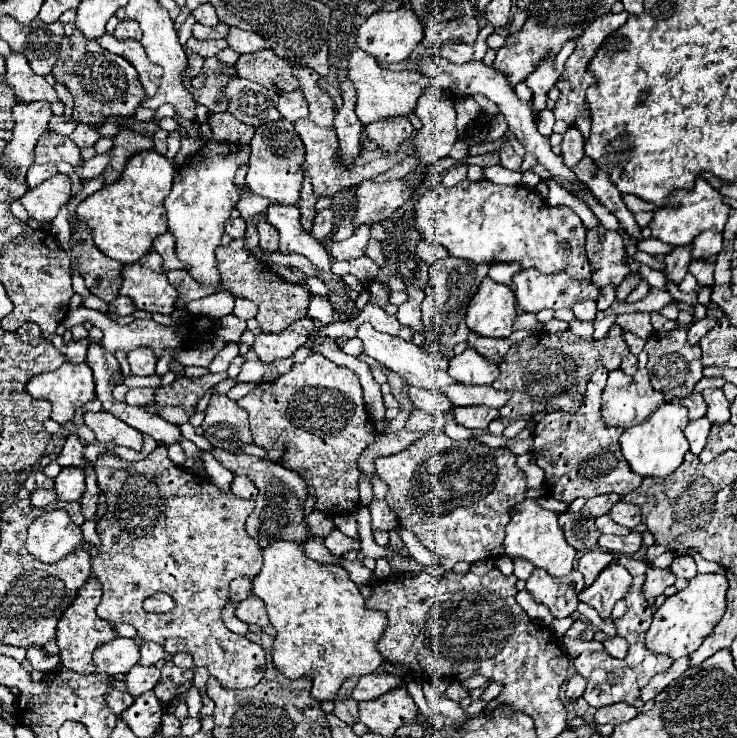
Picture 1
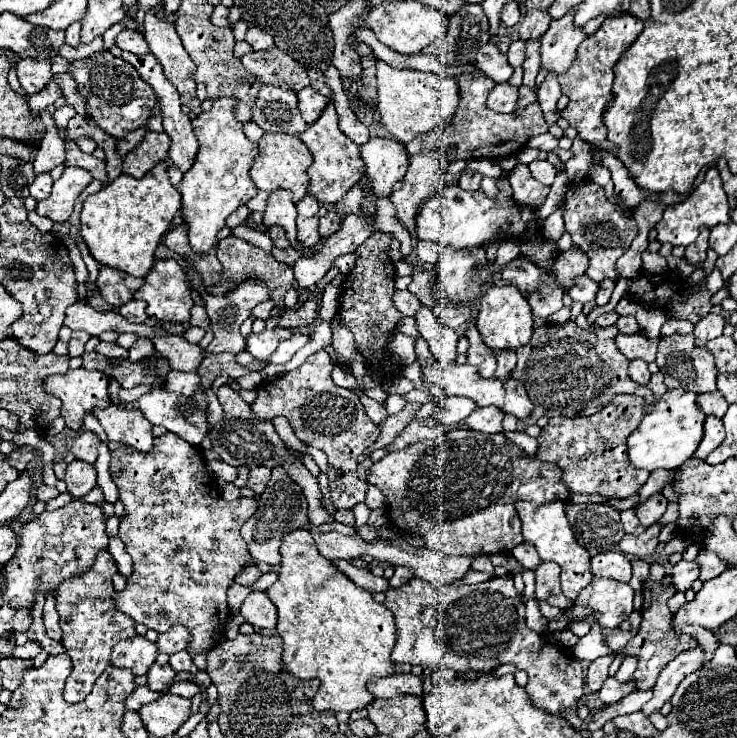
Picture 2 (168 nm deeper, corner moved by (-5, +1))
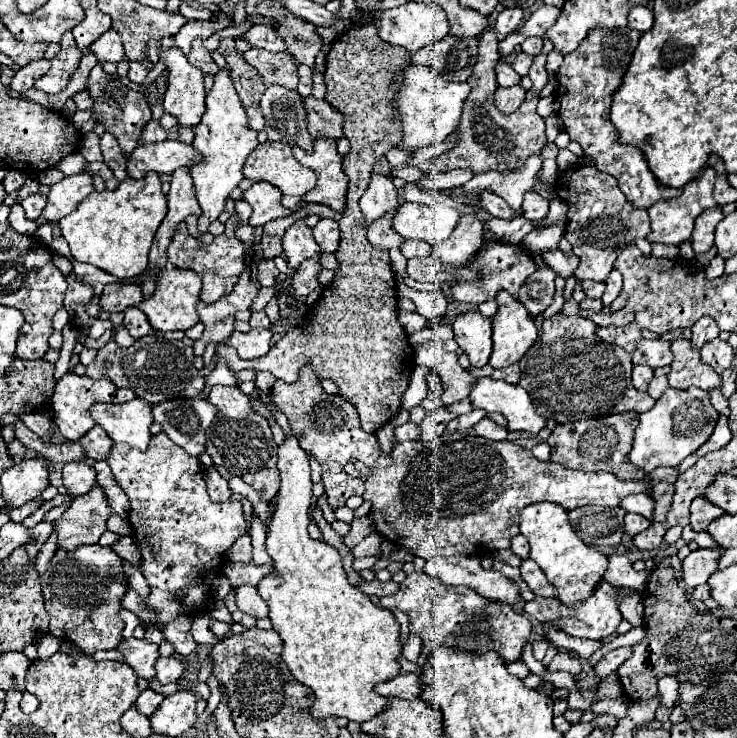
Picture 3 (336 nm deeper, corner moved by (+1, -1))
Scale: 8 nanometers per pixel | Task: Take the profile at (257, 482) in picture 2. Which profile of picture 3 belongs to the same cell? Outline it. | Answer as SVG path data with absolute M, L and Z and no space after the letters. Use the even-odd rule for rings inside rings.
M276 468L274 470L260 470L254 474L244 474L242 478L246 484L250 484L260 494L262 502L270 502L280 486L280 476L278 476Z

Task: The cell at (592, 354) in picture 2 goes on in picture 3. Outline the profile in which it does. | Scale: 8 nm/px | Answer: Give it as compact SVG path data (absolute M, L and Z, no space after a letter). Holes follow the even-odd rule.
M562 312L542 322L540 340L528 350L518 366L520 366L520 380L518 384L530 394L536 412L548 420L554 420L558 424L584 420L584 418L598 418L604 414L620 414L624 410L634 410L638 414L648 412L654 406L654 398L648 396L648 392L636 392L630 384L630 372L632 372L632 360L628 358L628 352L620 346L604 346L604 342L596 336L598 326L582 316L564 316Z

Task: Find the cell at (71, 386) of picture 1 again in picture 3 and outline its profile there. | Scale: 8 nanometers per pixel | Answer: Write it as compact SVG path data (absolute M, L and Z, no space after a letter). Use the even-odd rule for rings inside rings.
M64 374L56 386L54 386L54 394L52 394L52 416L54 416L54 422L58 424L60 432L64 438L68 440L80 440L90 428L94 428L94 420L92 416L88 414L90 406L96 404L96 402L112 402L116 394L116 386L108 380L108 378L102 378L102 380L92 380L88 376L78 376L78 374Z

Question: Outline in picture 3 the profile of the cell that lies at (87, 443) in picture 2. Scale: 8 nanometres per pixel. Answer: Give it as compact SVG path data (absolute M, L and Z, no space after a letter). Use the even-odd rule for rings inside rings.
M94 426L88 434L84 434L78 440L86 452L86 456L94 458L94 460L104 460L110 454L112 448L112 440L108 438L108 434L102 430L102 426Z

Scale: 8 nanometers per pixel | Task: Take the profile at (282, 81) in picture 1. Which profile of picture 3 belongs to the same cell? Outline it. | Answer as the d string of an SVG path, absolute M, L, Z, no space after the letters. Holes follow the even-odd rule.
M250 48L242 56L250 66L254 66L258 70L264 86L278 84L278 86L284 86L288 90L296 90L296 86L298 86L296 68L298 68L298 64L292 62L290 54L286 54L286 52L272 54L272 52L266 52L262 48Z

